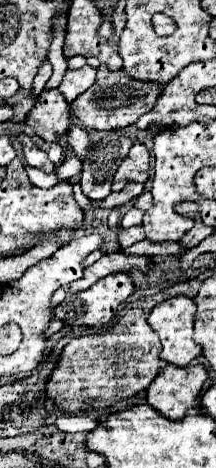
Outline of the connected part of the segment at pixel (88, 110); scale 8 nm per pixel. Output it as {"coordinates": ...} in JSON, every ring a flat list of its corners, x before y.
{"coordinates":[[101,64,97,68,95,84,71,102,71,110,73,110,73,116,85,128,93,128,93,130,125,128,129,124,135,124,139,120,139,116,143,116,145,112,149,112,155,106,155,100,161,94,161,90,163,88,159,84,155,84,155,82,133,80,133,78,129,78,125,74,125,70,109,72,107,66]]}

